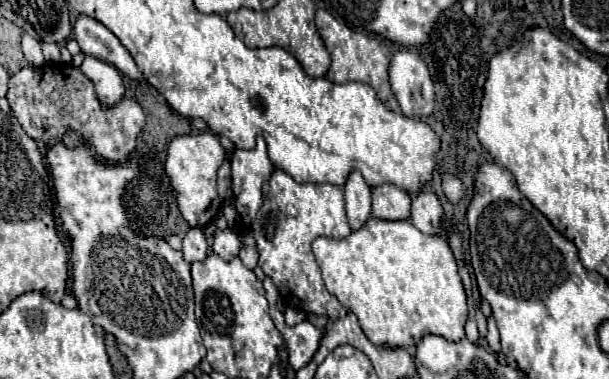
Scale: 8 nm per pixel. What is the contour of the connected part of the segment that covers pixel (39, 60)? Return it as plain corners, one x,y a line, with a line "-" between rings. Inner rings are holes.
23,34
21,44
23,44
25,58
27,58
33,66
41,66
41,64
45,64
45,58
43,58
43,54
41,54
41,42
39,42
39,40
35,40
33,36

